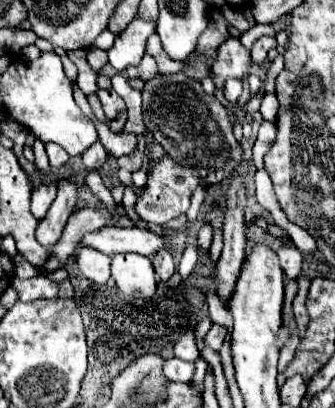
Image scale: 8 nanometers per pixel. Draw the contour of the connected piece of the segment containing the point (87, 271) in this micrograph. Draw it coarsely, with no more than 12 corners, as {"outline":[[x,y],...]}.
{"outline":[[80,246],[80,272],[94,284],[110,278],[112,256]]}

